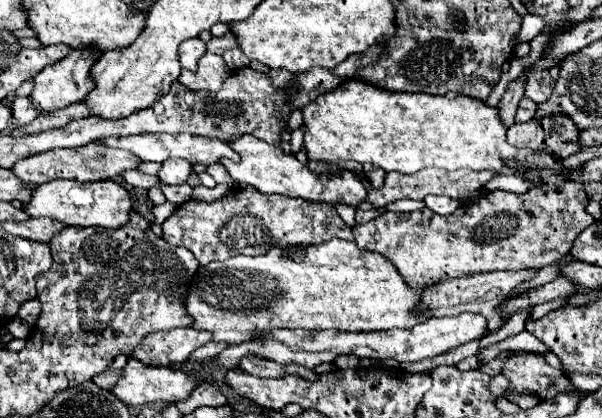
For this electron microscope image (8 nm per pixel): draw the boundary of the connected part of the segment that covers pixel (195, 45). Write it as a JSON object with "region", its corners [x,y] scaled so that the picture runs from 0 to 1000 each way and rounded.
{"region":[[[317,91],[307,96],[297,115],[297,134],[301,134],[301,158],[311,167],[327,167],[327,144],[341,129],[341,100],[334,91]]]}

